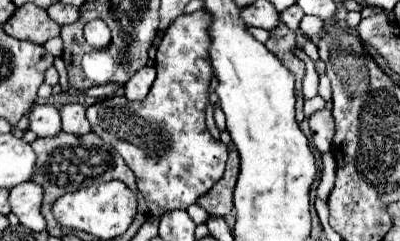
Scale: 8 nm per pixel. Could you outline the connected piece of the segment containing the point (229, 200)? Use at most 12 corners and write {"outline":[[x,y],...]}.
{"outline":[[229,149],[223,177],[197,203],[209,215],[229,215],[239,155]]}

